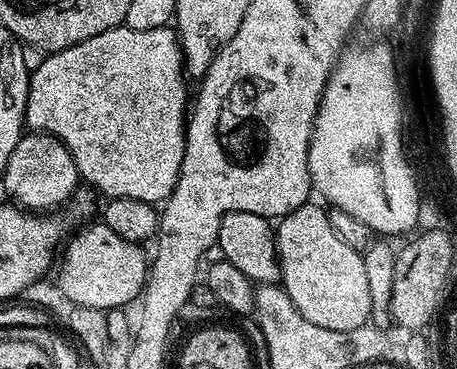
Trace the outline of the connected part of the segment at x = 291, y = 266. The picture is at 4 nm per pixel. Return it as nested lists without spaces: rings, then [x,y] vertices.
[[[307,201],[300,209],[281,216],[276,227],[278,241],[278,263],[282,267],[281,286],[286,288],[288,297],[312,321],[312,325],[321,325],[323,329],[347,331],[365,327],[371,322],[368,281],[364,274],[364,261],[359,252],[344,245],[330,224],[330,216],[325,206],[317,207],[314,201]]]

